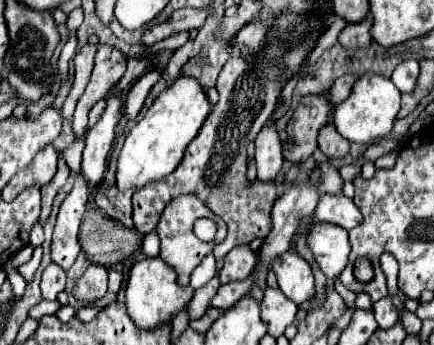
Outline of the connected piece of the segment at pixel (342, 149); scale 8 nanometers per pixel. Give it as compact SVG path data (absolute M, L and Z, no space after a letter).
M327 123L317 137L319 149L329 157L329 159L337 159L337 157L345 157L349 153L349 141L345 137L341 137L335 129L333 123Z

